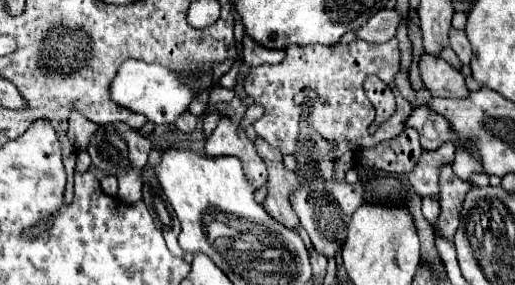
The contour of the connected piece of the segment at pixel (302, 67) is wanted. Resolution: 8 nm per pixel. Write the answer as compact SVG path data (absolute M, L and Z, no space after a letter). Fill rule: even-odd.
M393 37L387 43L367 43L367 41L353 41L349 45L305 45L305 47L289 47L287 57L279 65L261 65L251 69L245 77L245 91L259 103L265 113L259 121L253 123L255 133L269 141L271 145L279 147L281 153L295 151L295 139L299 135L299 115L301 105L293 101L293 95L303 87L315 91L325 103L315 103L315 111L311 113L311 125L329 141L337 143L337 155L343 155L345 147L351 143L351 149L357 151L361 147L371 147L379 141L387 141L397 137L403 131L403 121L411 115L413 107L409 101L401 97L395 87L395 73L399 71L399 45ZM369 75L377 75L385 81L397 99L395 113L383 121L375 123L375 109L363 91L363 81Z

